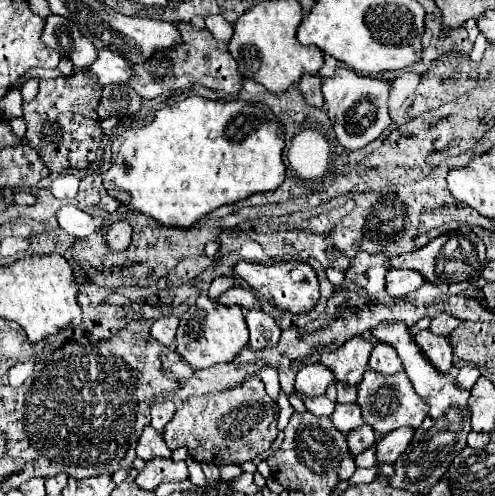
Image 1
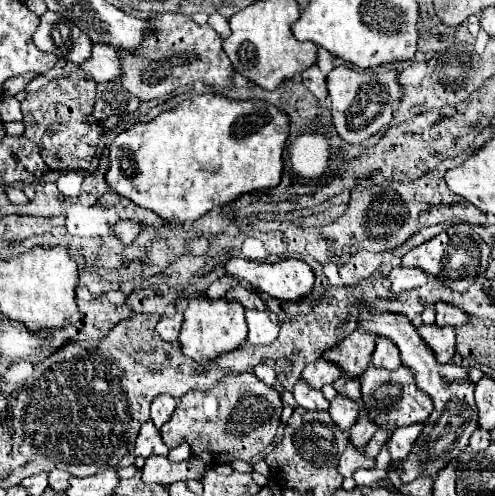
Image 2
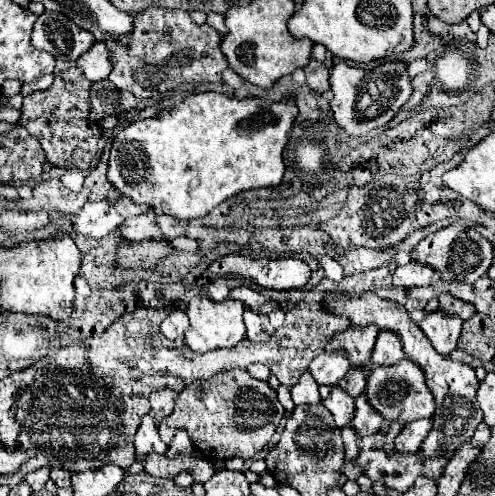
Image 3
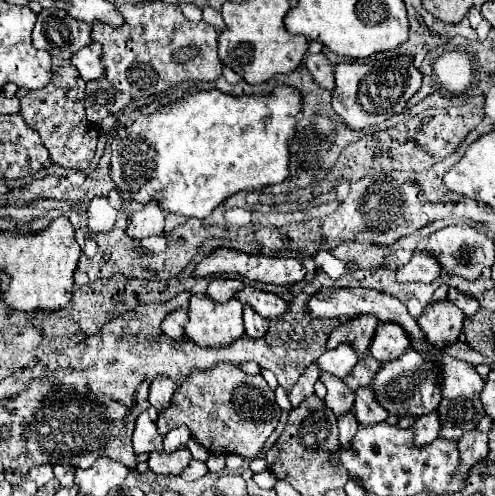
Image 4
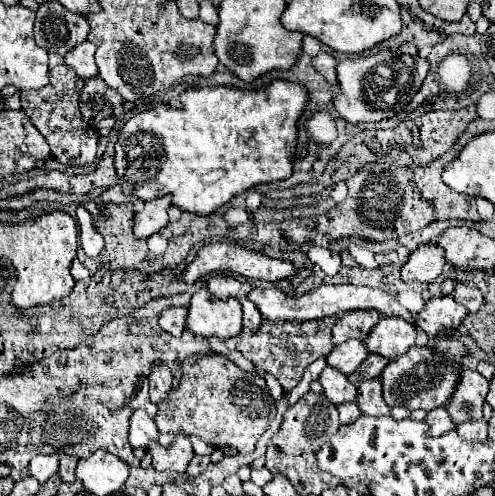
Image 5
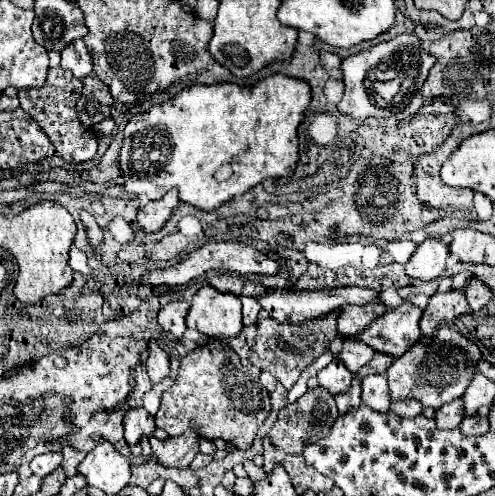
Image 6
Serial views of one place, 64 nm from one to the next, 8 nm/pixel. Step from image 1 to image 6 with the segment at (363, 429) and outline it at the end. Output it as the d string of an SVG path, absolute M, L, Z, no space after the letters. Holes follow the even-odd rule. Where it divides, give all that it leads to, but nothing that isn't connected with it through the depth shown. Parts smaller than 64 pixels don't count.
M366 376L362 380L362 404L370 406L378 412L390 410L390 396L388 396L388 380L384 376Z

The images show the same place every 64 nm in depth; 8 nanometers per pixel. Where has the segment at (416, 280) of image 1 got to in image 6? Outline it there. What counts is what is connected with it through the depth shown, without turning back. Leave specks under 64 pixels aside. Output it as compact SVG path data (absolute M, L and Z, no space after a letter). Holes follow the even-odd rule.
M440 238L424 240L406 264L406 274L420 280L434 280L444 274L448 260L448 244Z

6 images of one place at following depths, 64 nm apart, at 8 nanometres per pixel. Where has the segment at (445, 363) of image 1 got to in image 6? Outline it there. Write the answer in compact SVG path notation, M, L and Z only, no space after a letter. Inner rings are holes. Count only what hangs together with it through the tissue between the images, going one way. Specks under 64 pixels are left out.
M450 290L450 292L436 292L430 298L430 304L424 308L419 323L424 336L432 336L432 332L446 322L452 322L456 316L470 312L468 300L464 290Z

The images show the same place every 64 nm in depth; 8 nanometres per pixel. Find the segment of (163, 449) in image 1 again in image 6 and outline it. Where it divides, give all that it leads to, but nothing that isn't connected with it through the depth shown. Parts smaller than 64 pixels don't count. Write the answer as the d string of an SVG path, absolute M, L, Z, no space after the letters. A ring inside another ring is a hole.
M132 408L124 414L124 440L130 446L140 442L142 434L152 436L154 428L156 428L154 418L144 408Z

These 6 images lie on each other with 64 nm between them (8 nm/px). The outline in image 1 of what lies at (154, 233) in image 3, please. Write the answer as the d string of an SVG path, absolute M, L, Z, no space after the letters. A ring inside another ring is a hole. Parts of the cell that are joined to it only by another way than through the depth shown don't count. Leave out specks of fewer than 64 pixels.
M126 220L114 222L106 232L106 242L112 250L126 250L132 240L132 226Z

